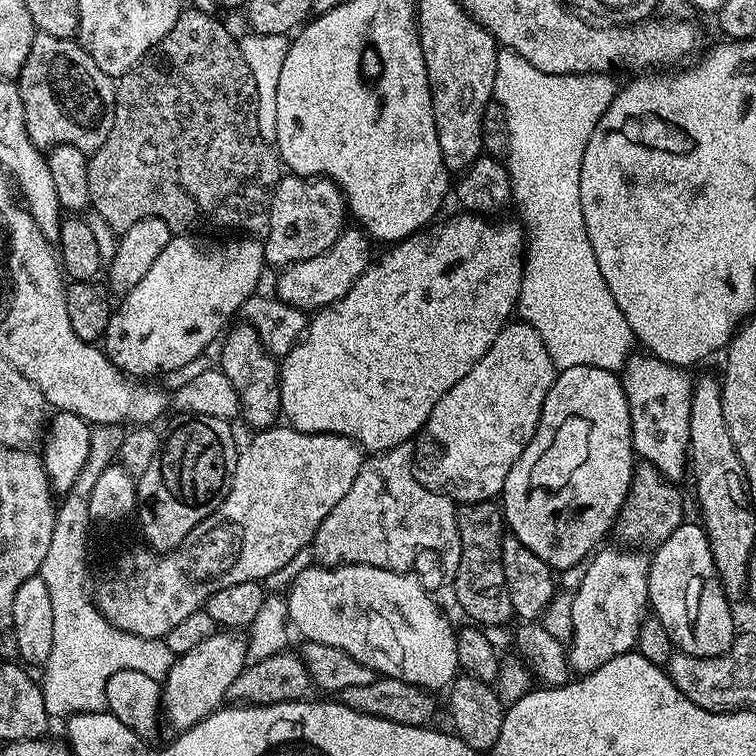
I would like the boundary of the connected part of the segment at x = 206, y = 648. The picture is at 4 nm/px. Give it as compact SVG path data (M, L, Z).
M218 630L194 646L193 650L177 657L161 687L162 716L166 724L173 728L173 733L179 734L193 728L221 707L226 701L226 690L247 662L247 641L228 630Z

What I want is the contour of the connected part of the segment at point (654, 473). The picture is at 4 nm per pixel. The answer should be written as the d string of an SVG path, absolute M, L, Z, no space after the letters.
M637 459L632 466L632 481L628 497L616 516L614 536L621 540L624 546L655 546L666 542L680 524L685 523L684 500L675 483L667 480L648 460Z

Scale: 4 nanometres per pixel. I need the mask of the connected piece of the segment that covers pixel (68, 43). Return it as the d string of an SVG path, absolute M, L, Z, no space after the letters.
M37 32L30 58L26 58L16 81L27 133L38 148L48 150L58 144L70 144L86 150L88 144L99 146L104 141L106 130L114 122L116 85L113 77L98 70L98 62L75 39L63 40Z

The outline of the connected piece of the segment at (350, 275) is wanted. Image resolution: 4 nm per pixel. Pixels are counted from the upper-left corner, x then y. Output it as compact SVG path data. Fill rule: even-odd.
M359 226L345 227L339 238L322 254L314 258L306 258L306 262L290 264L279 273L276 280L274 295L279 300L295 308L301 308L305 314L315 313L317 310L330 306L342 299L358 282L358 278L373 263L373 241L367 232Z

